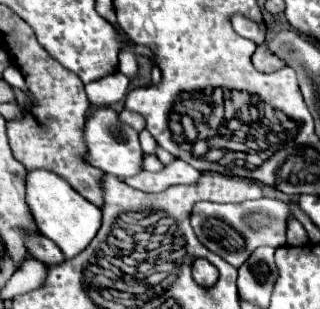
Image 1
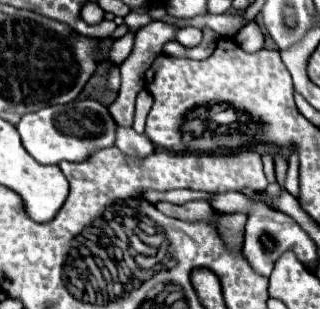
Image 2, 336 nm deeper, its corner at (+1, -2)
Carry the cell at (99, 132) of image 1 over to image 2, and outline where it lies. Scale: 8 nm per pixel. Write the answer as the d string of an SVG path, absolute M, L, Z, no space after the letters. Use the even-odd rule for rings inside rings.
M75 100L65 106L47 106L41 112L25 114L17 124L17 132L21 134L25 150L37 160L45 164L67 162L85 162L97 150L115 146L117 124L109 110L95 100Z

